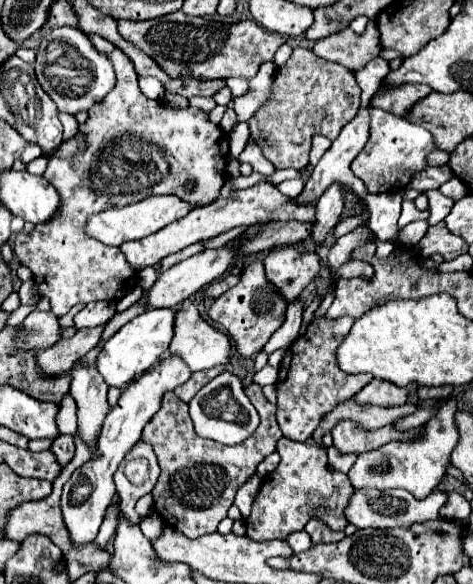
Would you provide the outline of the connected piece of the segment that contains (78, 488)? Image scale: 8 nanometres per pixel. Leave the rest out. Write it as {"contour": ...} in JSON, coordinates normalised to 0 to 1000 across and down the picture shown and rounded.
{"contour":[[[357,606],[357,610],[345,610],[319,634],[311,634],[307,640],[285,647],[277,658],[268,658],[268,664],[252,678],[243,699],[235,699],[235,705],[218,726],[209,760],[205,760],[209,781],[192,784],[171,801],[163,801],[154,808],[154,815],[142,822],[142,829],[133,832],[129,877],[133,877],[133,894],[137,894],[142,908],[150,911],[154,935],[175,935],[175,932],[201,925],[201,918],[214,904],[214,894],[222,887],[222,873],[235,860],[235,849],[243,846],[239,808],[247,805],[260,781],[277,771],[277,764],[298,750],[302,729],[340,699],[345,675],[353,668],[366,668],[370,661],[395,654],[404,640],[406,637],[378,610]]]}

